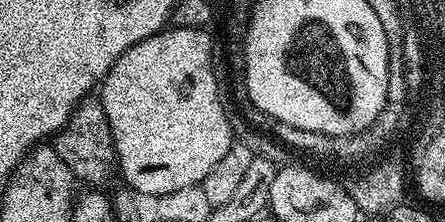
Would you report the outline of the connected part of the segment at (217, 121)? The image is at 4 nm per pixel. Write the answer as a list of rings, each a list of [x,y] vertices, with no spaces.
[[[166,27],[161,32],[135,43],[123,55],[119,55],[117,62],[111,67],[111,71],[105,76],[105,80],[99,86],[99,100],[103,103],[103,111],[107,115],[107,123],[111,123],[111,135],[117,152],[116,164],[119,166],[119,173],[125,176],[124,184],[136,194],[146,193],[147,195],[163,196],[171,191],[180,191],[183,187],[200,185],[205,176],[227,155],[227,151],[235,144],[235,130],[229,124],[230,114],[225,111],[225,105],[221,102],[221,93],[217,90],[217,73],[213,70],[213,41],[205,34],[204,28],[200,29],[179,29]]]

